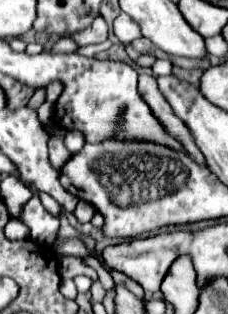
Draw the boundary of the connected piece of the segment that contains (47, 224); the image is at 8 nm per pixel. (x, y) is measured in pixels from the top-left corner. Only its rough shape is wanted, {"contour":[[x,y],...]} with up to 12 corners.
{"contour":[[37,195],[21,212],[31,240],[51,246],[59,220]]}

